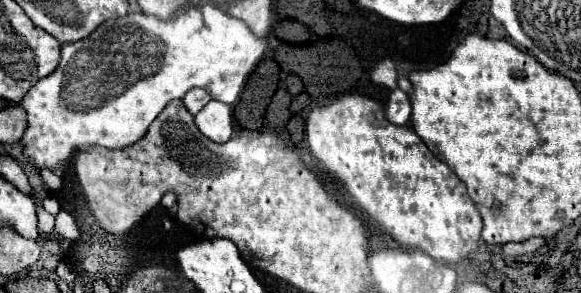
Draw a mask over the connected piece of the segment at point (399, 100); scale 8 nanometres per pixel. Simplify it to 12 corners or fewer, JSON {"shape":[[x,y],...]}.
{"shape":[[395,89],[387,103],[387,119],[405,125],[411,117],[407,93]]}

